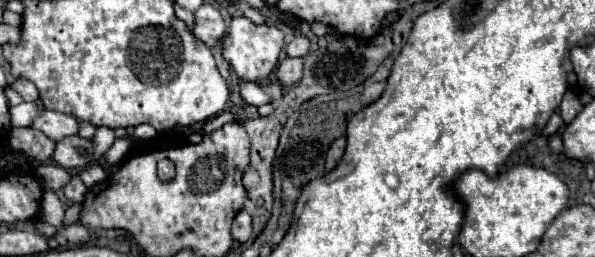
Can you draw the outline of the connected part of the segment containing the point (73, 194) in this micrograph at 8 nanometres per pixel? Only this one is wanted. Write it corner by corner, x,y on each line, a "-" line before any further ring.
79,174
71,176
71,180
69,180
69,182
65,184
65,188
63,188
63,194
65,194
65,198
69,198
69,202
81,202
83,196
85,196
85,192
87,192
87,188
85,188
85,184
81,182

